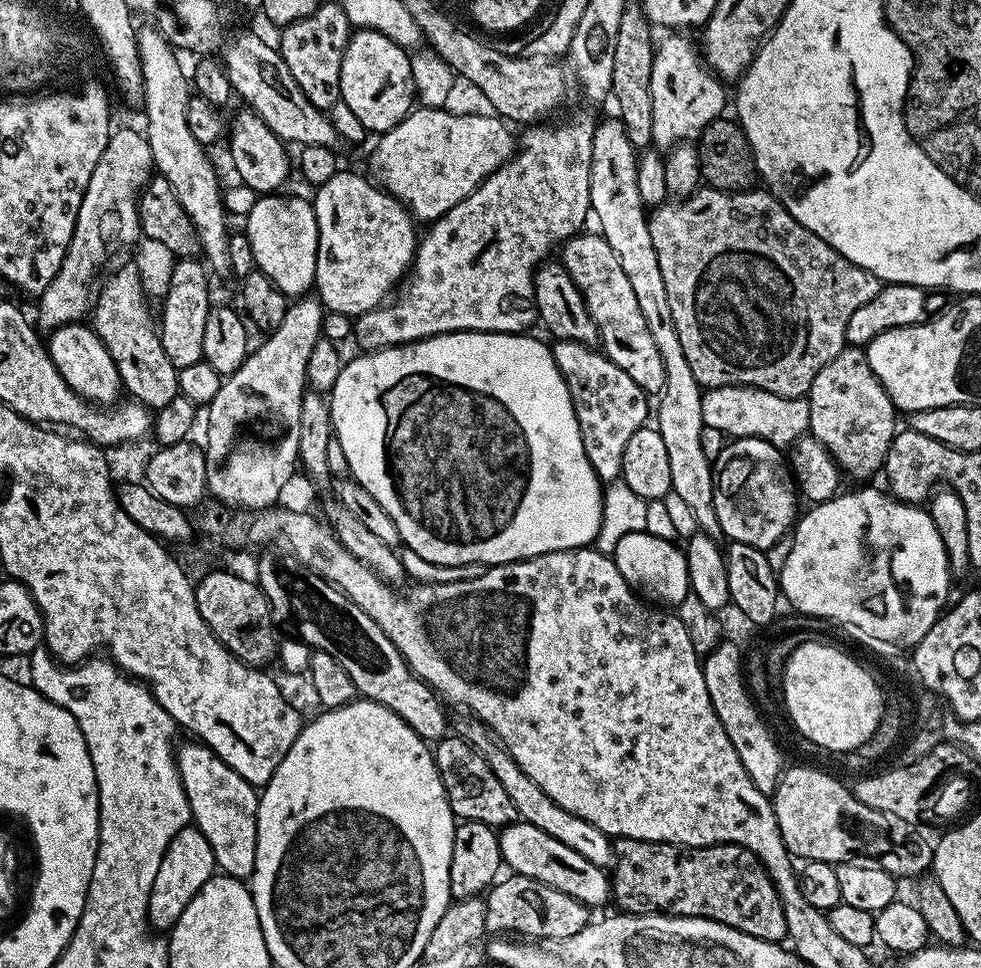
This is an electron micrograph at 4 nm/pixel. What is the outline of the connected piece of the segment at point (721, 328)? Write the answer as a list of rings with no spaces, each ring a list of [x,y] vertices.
[[[701,186],[695,192],[685,195],[681,204],[672,205],[665,202],[651,213],[648,219],[650,237],[653,238],[654,251],[658,254],[659,269],[666,286],[666,295],[670,302],[671,313],[674,318],[674,329],[677,330],[678,341],[682,344],[682,351],[693,370],[694,378],[701,389],[721,388],[731,384],[744,384],[748,388],[761,388],[770,394],[779,396],[807,397],[814,378],[818,378],[818,370],[826,366],[846,346],[846,322],[858,306],[866,306],[874,294],[878,294],[882,281],[874,274],[862,270],[854,262],[850,262],[838,250],[834,250],[818,234],[806,230],[797,222],[780,201],[767,190],[749,190],[746,192],[723,192],[717,188]]]

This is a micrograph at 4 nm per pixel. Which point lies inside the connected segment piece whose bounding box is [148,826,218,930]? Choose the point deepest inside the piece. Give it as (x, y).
(188, 863)

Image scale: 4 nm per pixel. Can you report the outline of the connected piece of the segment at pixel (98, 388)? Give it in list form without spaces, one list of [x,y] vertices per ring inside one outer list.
[[[87,323],[64,324],[61,328],[51,329],[49,336],[52,337],[47,337],[46,347],[52,355],[54,366],[79,396],[96,406],[112,406],[121,399],[122,385],[118,366],[114,358],[110,358],[108,347]]]

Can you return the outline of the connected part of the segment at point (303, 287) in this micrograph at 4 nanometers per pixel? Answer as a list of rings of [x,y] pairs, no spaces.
[[[264,194],[244,217],[244,235],[250,242],[257,269],[266,274],[285,296],[298,298],[314,285],[317,270],[318,228],[315,205],[300,196]]]

